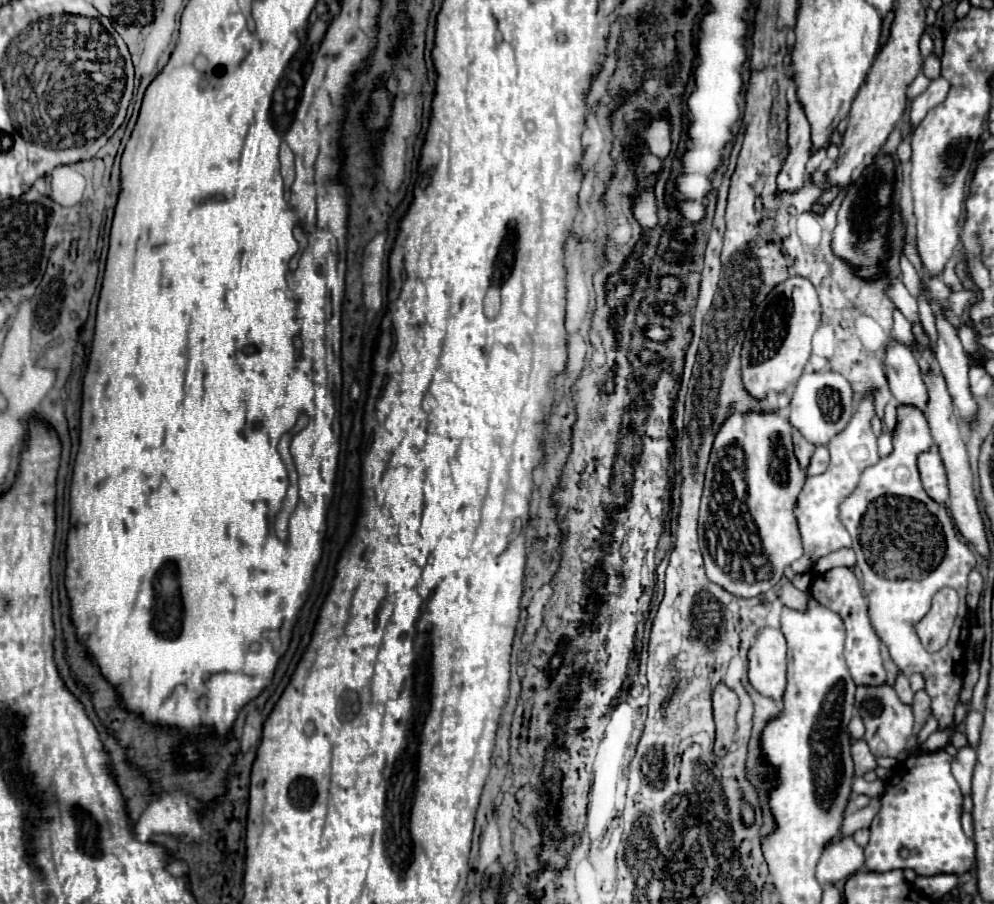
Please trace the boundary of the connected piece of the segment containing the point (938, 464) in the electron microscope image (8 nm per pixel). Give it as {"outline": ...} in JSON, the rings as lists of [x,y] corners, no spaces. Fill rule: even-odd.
{"outline":[[[932,449],[928,453],[922,453],[920,459],[918,459],[918,469],[920,469],[926,493],[936,503],[946,503],[948,497],[950,497],[950,491],[948,491],[946,469],[944,469],[940,453],[936,449]]]}

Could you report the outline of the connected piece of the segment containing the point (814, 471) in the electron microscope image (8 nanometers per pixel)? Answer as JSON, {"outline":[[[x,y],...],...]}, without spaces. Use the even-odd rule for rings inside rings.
{"outline":[[[816,447],[814,455],[812,455],[812,461],[810,461],[810,467],[808,467],[806,473],[808,473],[808,475],[818,475],[818,473],[826,471],[828,461],[830,461],[828,449],[826,449],[826,447]]]}

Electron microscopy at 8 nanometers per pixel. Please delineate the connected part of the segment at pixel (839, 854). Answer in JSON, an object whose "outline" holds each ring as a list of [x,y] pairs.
{"outline":[[[852,837],[826,847],[824,853],[830,853],[830,861],[832,861],[830,865],[834,865],[834,871],[832,871],[832,875],[818,875],[818,871],[816,871],[816,879],[822,885],[846,881],[850,875],[858,873],[864,867],[864,849],[860,845],[856,845]]]}

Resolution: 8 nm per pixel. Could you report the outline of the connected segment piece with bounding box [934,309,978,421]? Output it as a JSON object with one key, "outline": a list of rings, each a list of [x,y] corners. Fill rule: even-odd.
{"outline":[[[936,309],[936,329],[938,329],[938,345],[936,345],[936,359],[940,371],[946,379],[948,391],[956,403],[956,411],[964,421],[970,421],[978,409],[974,403],[974,395],[968,387],[968,355],[962,349],[958,333],[954,331],[952,323],[942,319],[942,309]]]}

